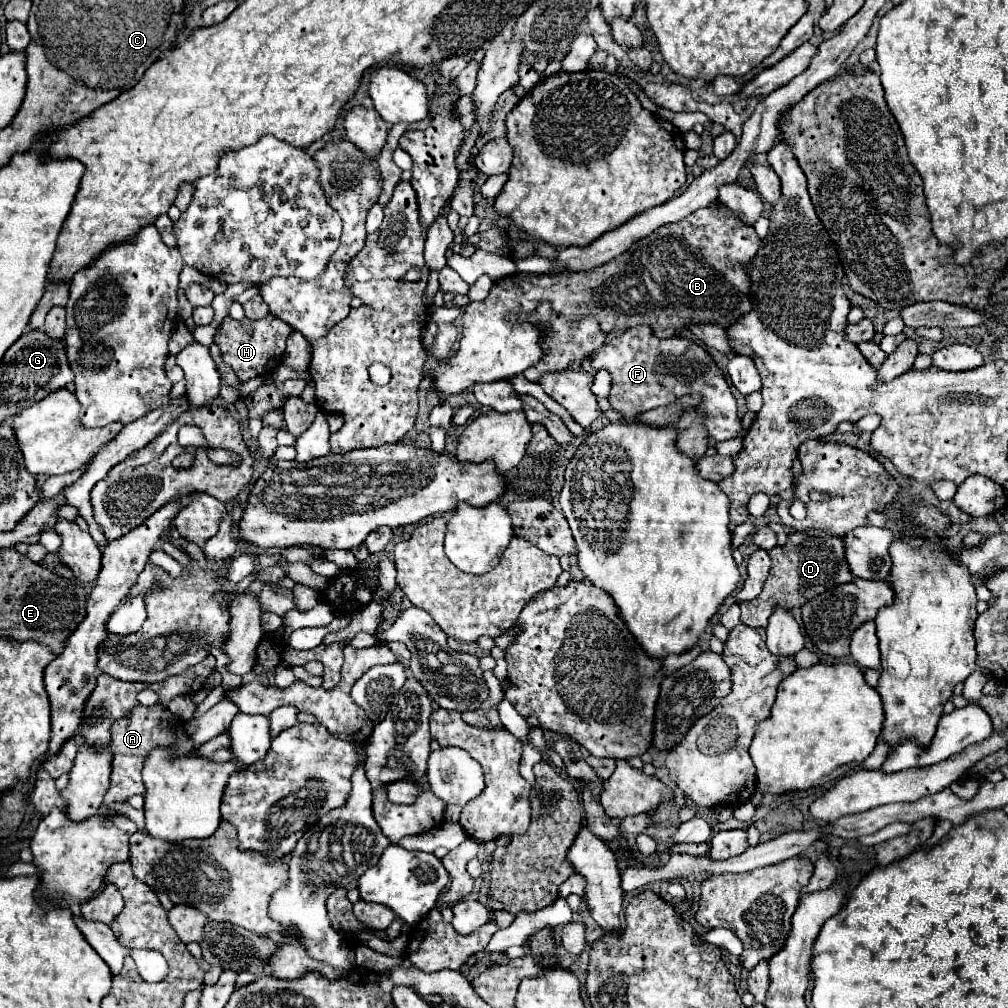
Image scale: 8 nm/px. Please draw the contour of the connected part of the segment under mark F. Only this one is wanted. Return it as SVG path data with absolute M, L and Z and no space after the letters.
M638 326L618 336L610 336L606 344L594 352L594 356L590 356L590 360L596 370L604 368L610 372L610 402L614 410L626 416L626 420L634 420L636 414L658 406L670 406L684 394L696 392L702 396L702 402L696 406L696 410L702 412L708 434L718 442L738 436L740 418L736 416L736 400L730 392L730 386L712 356L690 338L680 336L660 340L648 326Z

